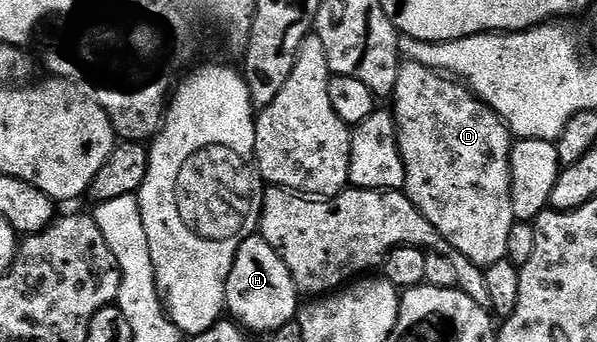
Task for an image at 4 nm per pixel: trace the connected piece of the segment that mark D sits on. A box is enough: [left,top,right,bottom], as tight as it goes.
[393,62,517,269]

